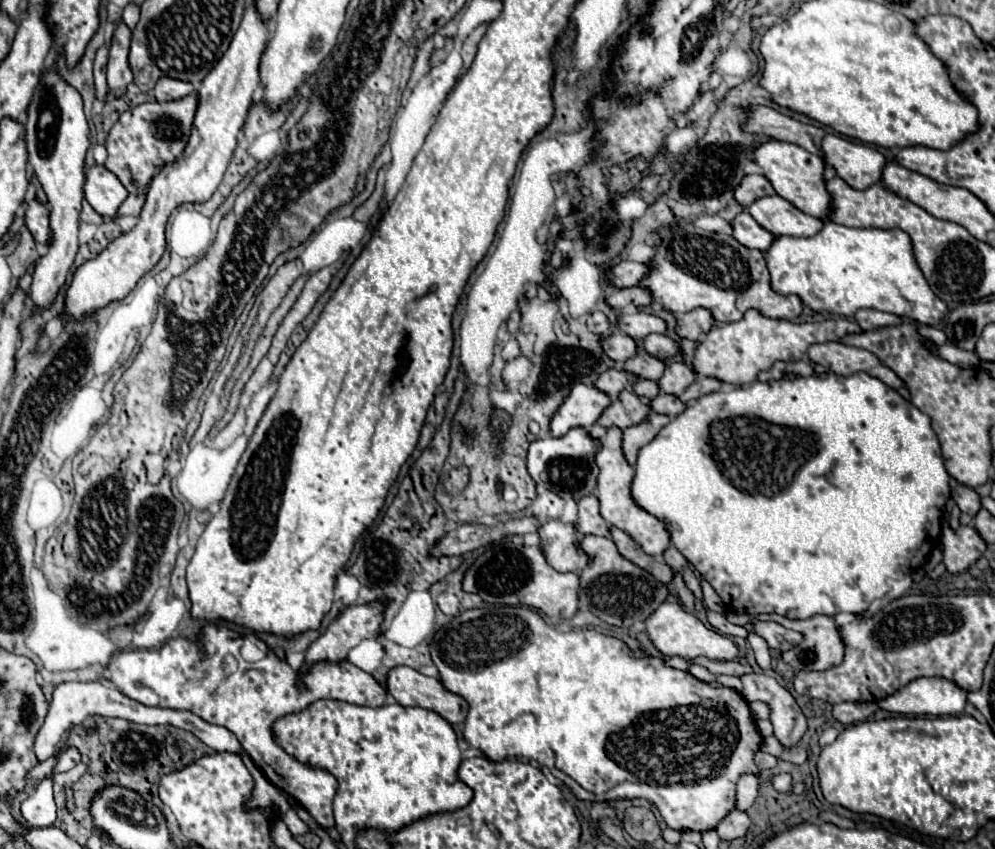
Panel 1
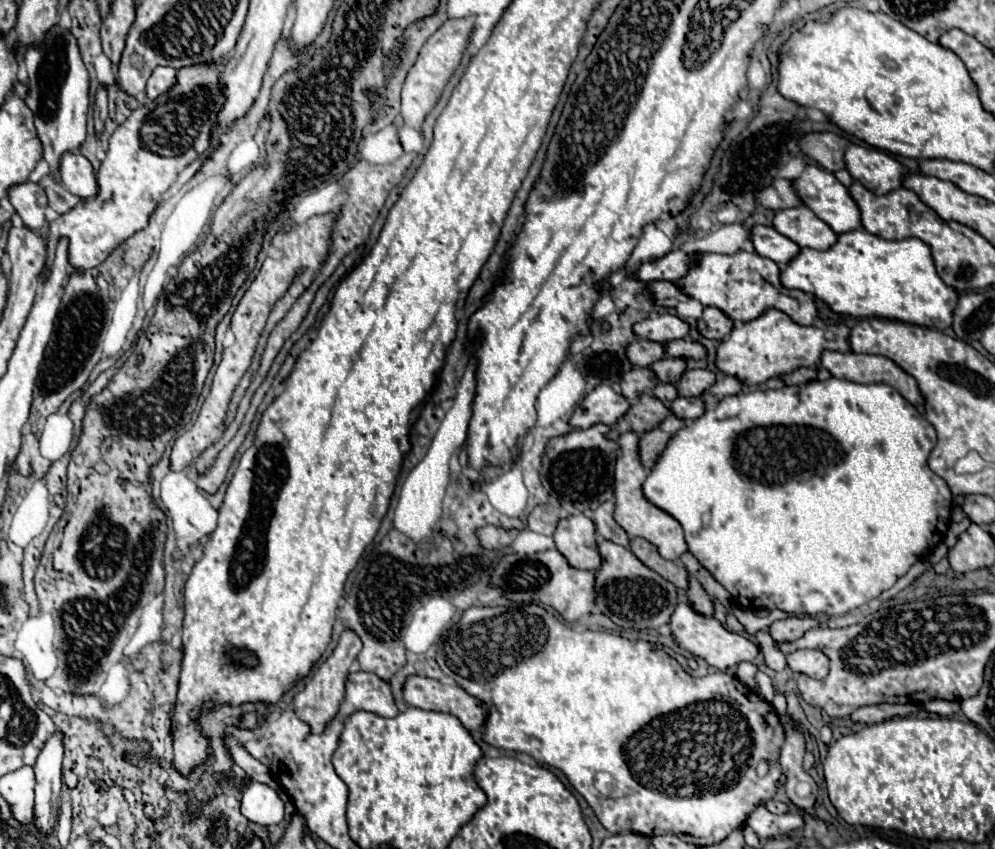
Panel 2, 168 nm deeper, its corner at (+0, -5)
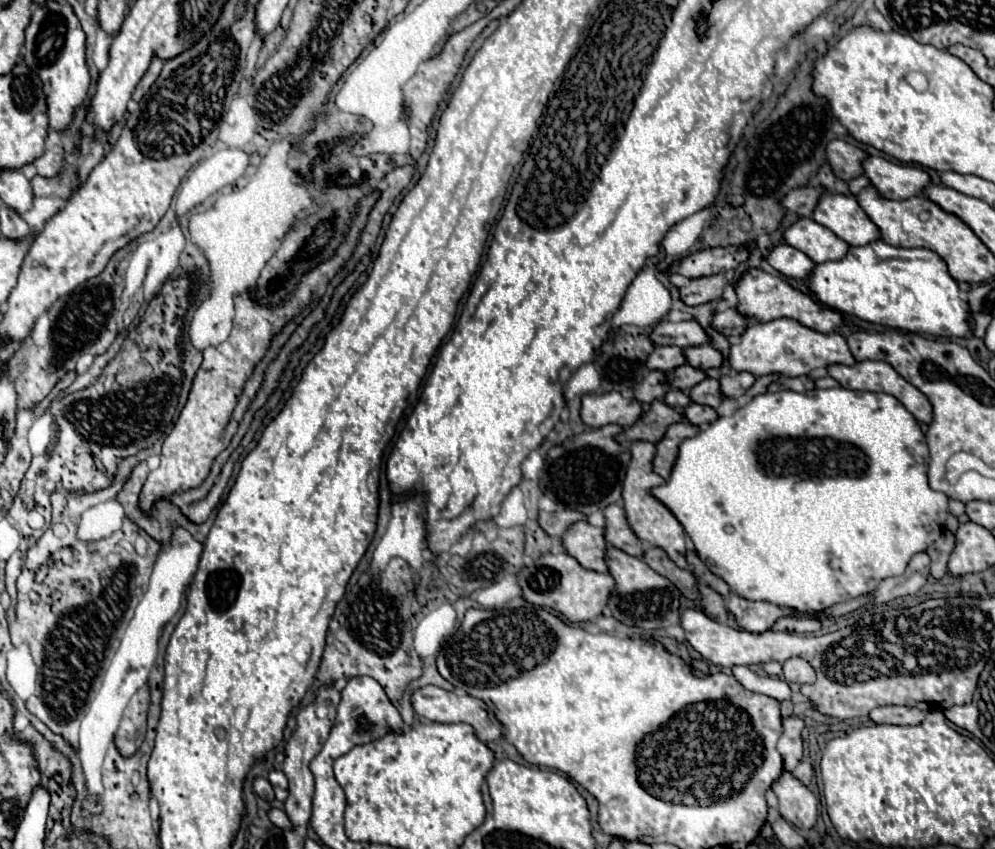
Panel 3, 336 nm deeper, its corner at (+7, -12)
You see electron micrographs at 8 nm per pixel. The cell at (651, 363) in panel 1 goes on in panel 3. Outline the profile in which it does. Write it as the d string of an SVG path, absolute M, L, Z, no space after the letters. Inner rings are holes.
M682 365L682 367L676 367L674 371L668 373L670 385L676 389L682 389L682 391L690 391L694 385L698 385L704 379L706 379L706 371L694 369L692 365Z

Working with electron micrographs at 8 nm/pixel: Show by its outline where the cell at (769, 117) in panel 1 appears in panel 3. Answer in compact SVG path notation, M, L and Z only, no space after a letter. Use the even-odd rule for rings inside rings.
M832 141L826 149L826 157L834 169L834 175L844 181L850 181L850 179L860 177L864 173L862 161L868 155L860 147L850 145L846 141Z

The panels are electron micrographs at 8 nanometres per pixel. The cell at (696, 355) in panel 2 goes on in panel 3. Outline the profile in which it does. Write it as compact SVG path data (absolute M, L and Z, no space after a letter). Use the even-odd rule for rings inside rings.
M700 345L700 347L688 347L686 349L688 363L698 369L710 369L722 365L722 353L714 349L712 345Z

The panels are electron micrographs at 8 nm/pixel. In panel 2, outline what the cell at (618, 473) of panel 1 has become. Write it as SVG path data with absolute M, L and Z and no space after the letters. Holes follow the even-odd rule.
M625 432L623 436L619 436L621 454L615 462L615 472L613 472L613 478L615 478L615 484L613 484L615 512L613 512L613 518L629 536L639 536L639 538L645 538L647 542L651 542L665 560L677 560L687 550L681 524L675 518L667 516L667 512L655 508L653 504L649 504L645 500L645 496L641 492L641 484L643 484L647 474L645 474L643 466L639 464L637 442L639 442L639 436L633 432Z

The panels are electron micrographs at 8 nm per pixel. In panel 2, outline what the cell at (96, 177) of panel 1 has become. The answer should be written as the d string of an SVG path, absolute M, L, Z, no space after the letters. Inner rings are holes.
M81 152L63 156L59 176L61 176L61 184L65 186L65 190L69 190L71 194L83 200L95 198L99 192L93 166Z

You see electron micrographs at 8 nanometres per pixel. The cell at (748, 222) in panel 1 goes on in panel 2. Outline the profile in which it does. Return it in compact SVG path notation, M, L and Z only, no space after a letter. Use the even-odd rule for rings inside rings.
M753 226L751 228L751 242L755 246L755 252L763 258L769 258L777 264L787 264L795 252L799 252L799 246L791 242L789 238L781 236L773 226Z

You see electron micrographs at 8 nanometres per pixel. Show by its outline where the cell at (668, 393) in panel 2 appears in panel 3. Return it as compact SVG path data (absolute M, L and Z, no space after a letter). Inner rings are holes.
M680 389L668 391L668 395L664 397L664 401L666 401L672 409L676 409L676 411L680 411L680 413L684 413L684 409L690 405L690 397L688 397L684 391L680 391Z

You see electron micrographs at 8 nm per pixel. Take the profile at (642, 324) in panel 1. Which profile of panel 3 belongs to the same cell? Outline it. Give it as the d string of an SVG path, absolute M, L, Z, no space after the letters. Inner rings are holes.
M660 321L652 331L652 341L656 345L676 345L676 347L694 347L706 345L710 341L708 333L696 321Z

